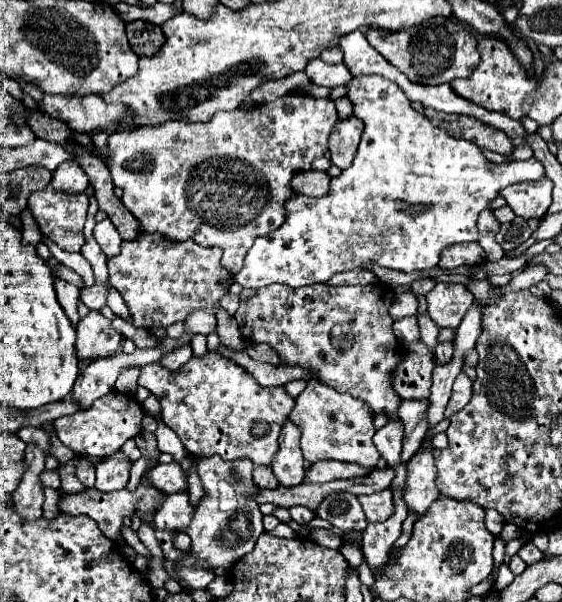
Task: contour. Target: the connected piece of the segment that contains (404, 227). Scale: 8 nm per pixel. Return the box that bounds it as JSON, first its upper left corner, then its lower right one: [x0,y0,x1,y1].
[235,75,543,287]

